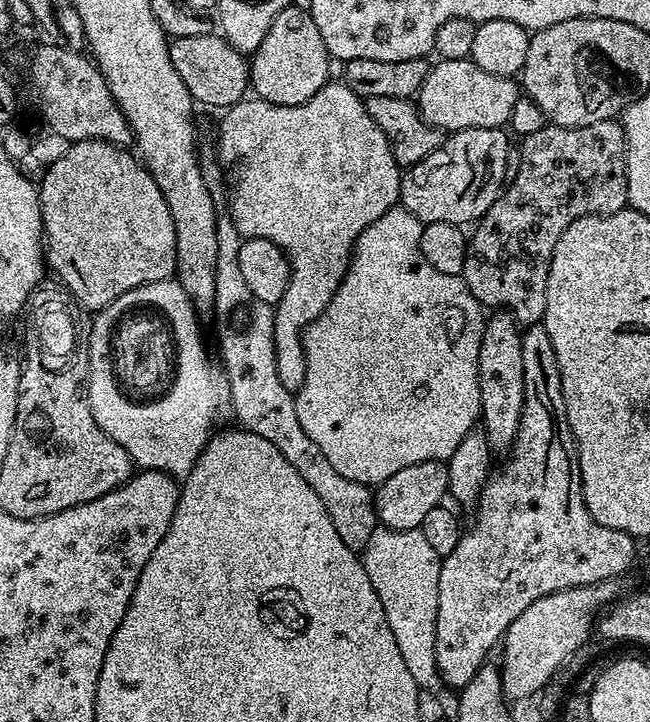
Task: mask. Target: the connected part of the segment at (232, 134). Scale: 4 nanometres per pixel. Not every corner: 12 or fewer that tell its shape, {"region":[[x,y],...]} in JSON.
{"region":[[343,82],[221,116],[226,208],[288,257],[282,385],[402,168]]}

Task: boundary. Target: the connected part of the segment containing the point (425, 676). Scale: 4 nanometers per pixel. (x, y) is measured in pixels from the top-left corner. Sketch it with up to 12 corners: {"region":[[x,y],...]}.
{"region":[[383,526],[362,551],[394,642],[425,693],[442,559],[419,530]]}

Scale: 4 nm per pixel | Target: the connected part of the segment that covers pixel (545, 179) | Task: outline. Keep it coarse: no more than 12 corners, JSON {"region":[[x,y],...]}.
{"region":[[545,126],[471,229],[485,309],[544,319],[566,226],[629,207],[624,126]]}

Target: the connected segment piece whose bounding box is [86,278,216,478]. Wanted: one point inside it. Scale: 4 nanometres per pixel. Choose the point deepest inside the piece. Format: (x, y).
(168, 437)

